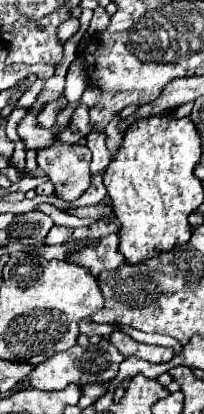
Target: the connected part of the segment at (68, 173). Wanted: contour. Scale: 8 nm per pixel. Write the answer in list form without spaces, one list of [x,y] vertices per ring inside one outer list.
[[[58,132],[52,136],[52,146],[36,150],[38,168],[48,174],[50,182],[54,182],[56,194],[62,200],[78,200],[90,186],[90,150],[88,146],[62,142]]]

